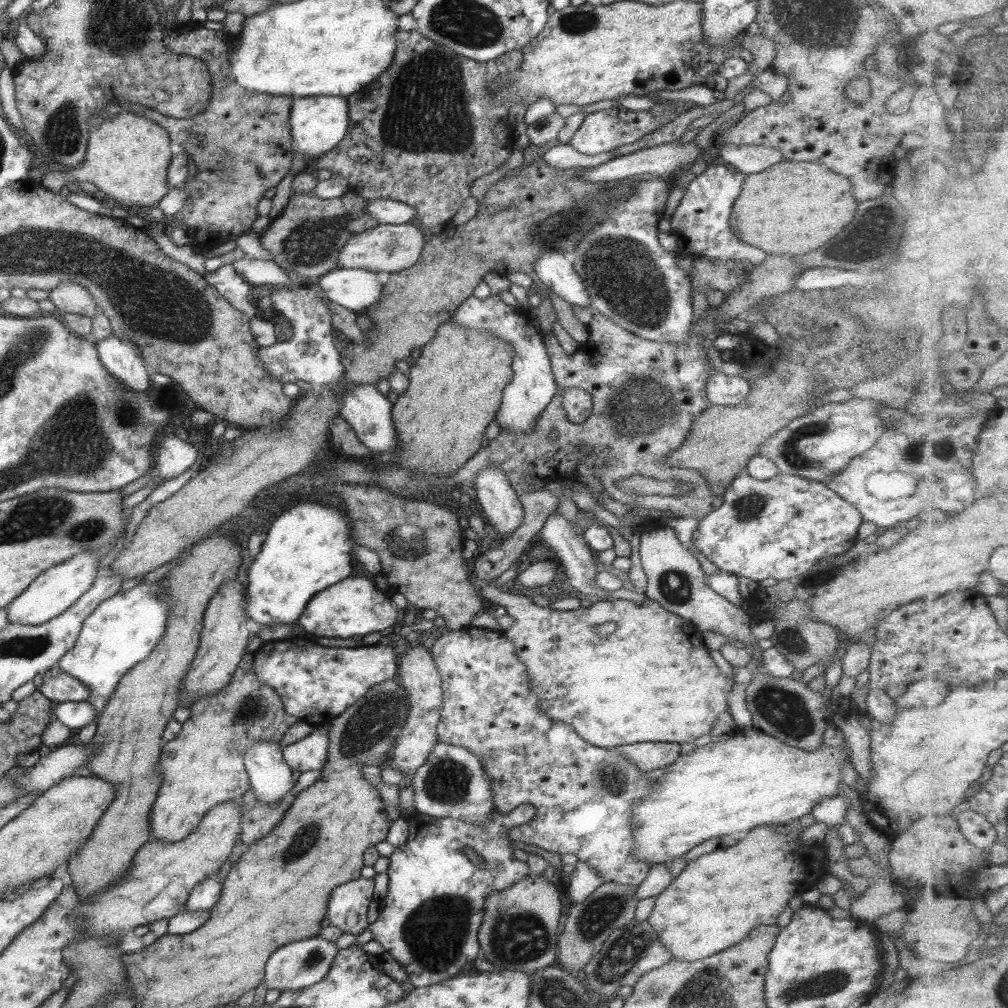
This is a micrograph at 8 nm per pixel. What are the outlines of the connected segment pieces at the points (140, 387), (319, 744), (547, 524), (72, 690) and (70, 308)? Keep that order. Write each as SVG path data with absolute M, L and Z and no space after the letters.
M111 334L104 340L95 342L97 358L103 368L119 380L131 392L143 392L151 385L150 369L145 366L139 348L126 339Z
M313 725L311 732L304 738L281 748L283 761L289 766L289 769L303 773L312 770L321 770L322 766L325 765L328 736L327 730L323 730L322 727L323 725Z
M551 510L547 514L541 526L541 530L538 532L539 539L545 543L545 546L551 550L552 559L563 565L563 574L567 576L567 583L577 590L580 597L589 596L592 597L592 602L597 602L597 600L605 600L605 589L597 587L593 583L593 576L595 576L595 565L593 565L593 552L584 543L581 536L577 536L569 521L559 515L555 510Z
M57 665L52 666L41 674L38 691L53 702L81 702L89 699L88 688L63 672Z
M73 282L60 283L49 292L48 300L59 313L81 314L92 318L97 310L89 292Z

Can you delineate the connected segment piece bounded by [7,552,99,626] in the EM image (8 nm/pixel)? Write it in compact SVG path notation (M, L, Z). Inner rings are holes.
M79 553L62 563L43 570L31 584L7 606L7 623L40 625L59 616L85 592L97 576L99 558L93 553Z

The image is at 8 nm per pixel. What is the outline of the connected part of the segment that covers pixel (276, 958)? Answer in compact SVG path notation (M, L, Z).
M321 936L287 943L277 948L271 956L268 956L267 962L263 966L265 970L263 970L263 978L261 978L260 984L265 985L267 989L275 988L279 992L284 990L294 991L314 985L327 974L337 951L339 951L339 948L336 947L335 942L325 940Z

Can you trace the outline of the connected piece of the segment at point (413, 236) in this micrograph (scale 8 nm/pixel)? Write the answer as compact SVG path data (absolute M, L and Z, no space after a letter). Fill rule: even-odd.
M411 223L391 225L373 224L353 235L337 253L335 268L359 268L373 273L395 273L417 263L424 245L423 234Z

